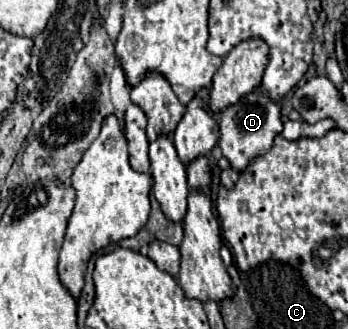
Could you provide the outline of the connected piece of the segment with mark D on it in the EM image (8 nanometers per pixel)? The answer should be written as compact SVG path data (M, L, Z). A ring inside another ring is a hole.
M254 89L246 97L242 97L238 103L230 105L220 119L220 149L224 157L230 161L230 165L236 171L244 171L246 165L260 153L266 153L272 147L274 137L282 131L282 119L280 119L280 103L272 101L268 93L262 89Z

